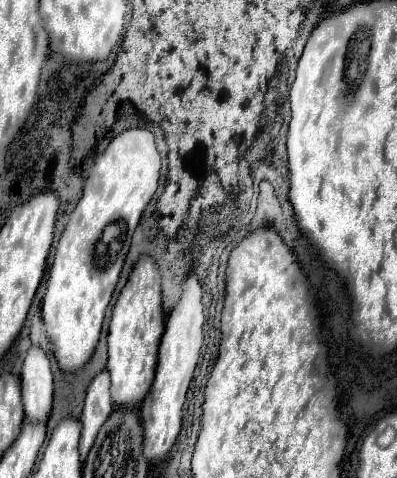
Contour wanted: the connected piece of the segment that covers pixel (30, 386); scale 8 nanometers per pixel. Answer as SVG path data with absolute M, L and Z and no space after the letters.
M32 346L22 368L22 402L28 422L46 422L52 410L54 376L50 360L40 346Z

